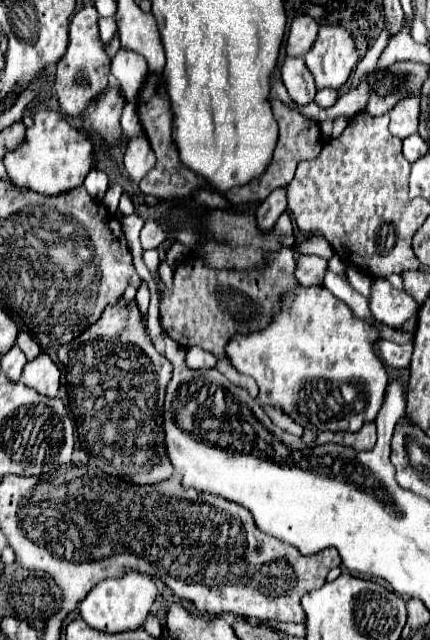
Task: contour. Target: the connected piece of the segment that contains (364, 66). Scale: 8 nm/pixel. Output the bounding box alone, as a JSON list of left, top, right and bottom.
[352,25,390,85]

